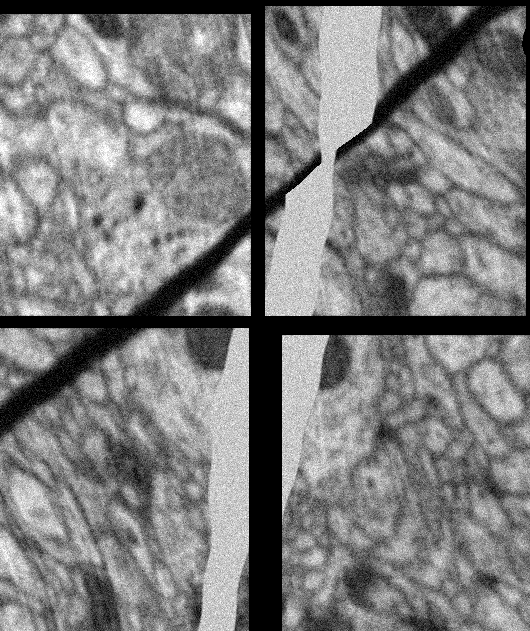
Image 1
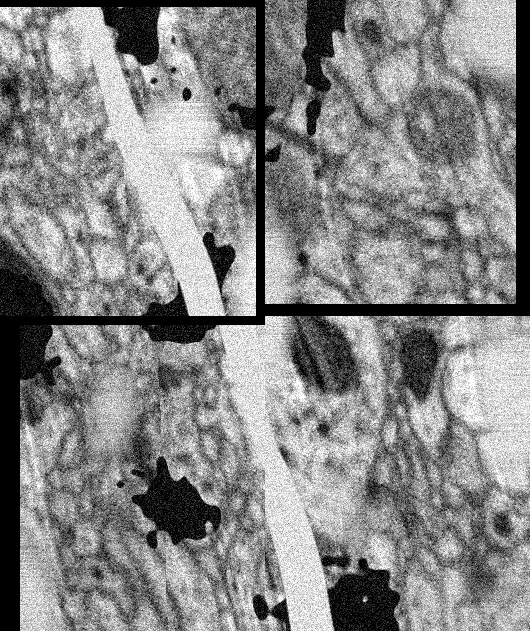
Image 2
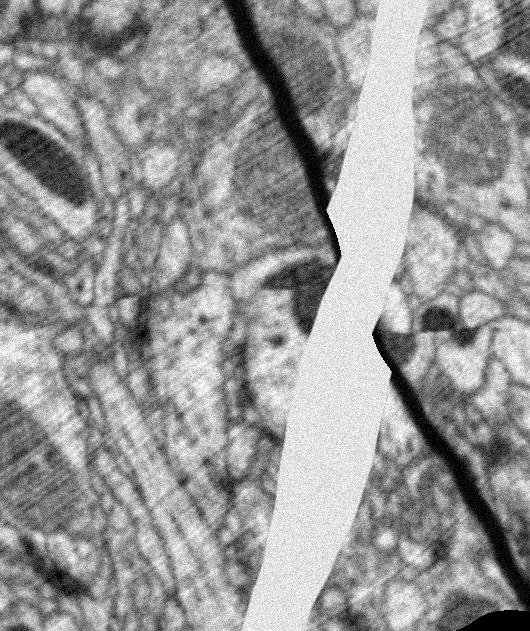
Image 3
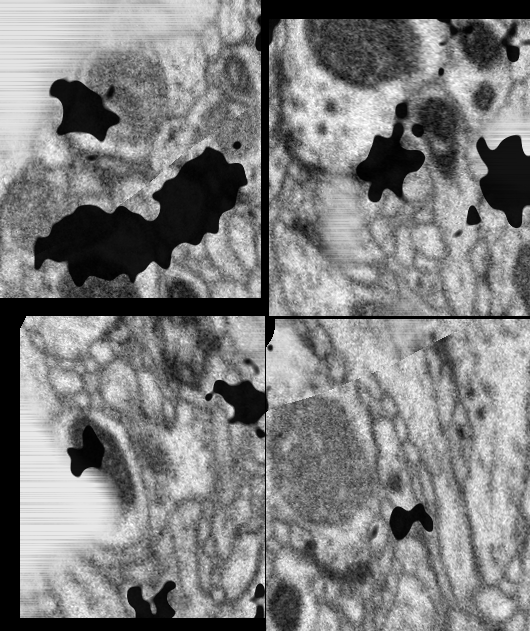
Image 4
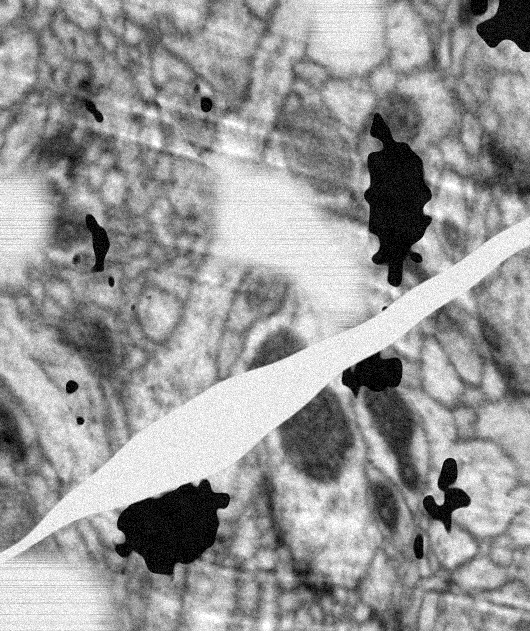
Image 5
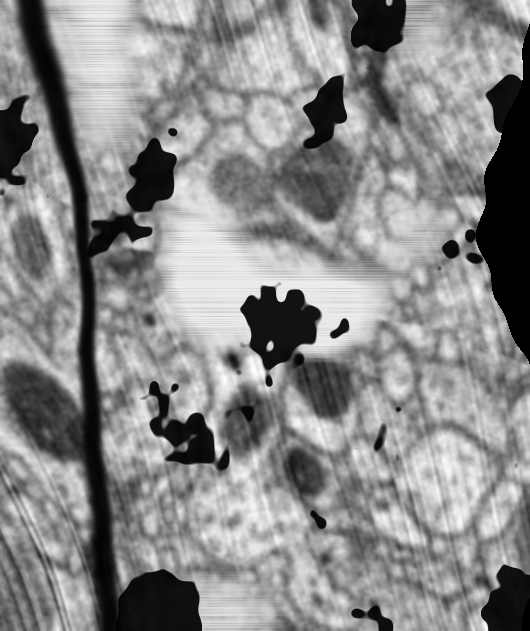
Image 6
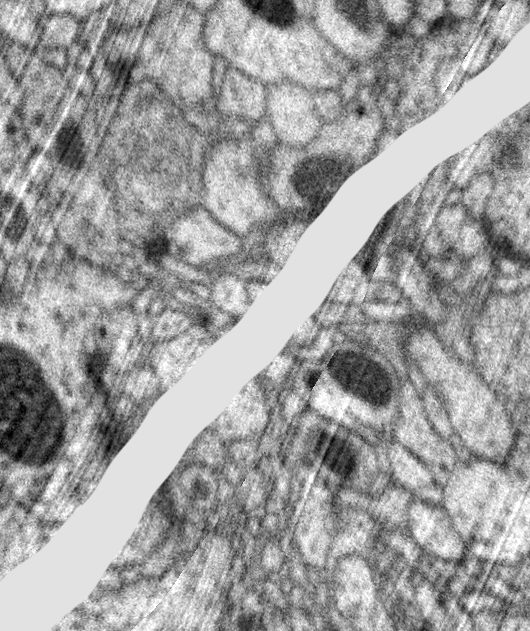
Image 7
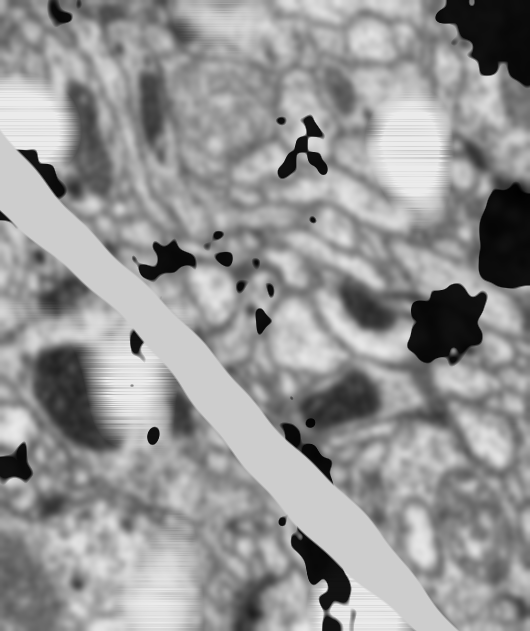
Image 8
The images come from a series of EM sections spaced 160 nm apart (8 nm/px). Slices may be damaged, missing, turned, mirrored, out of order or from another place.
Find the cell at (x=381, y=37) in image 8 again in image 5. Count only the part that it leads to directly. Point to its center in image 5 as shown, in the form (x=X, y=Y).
(x=351, y=102)

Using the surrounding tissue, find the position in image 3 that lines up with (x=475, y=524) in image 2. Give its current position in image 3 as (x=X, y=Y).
(x=529, y=477)

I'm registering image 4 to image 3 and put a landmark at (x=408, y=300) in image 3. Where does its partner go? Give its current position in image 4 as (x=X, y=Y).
(x=161, y=279)

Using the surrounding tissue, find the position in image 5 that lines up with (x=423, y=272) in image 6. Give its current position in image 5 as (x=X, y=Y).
(x=473, y=303)

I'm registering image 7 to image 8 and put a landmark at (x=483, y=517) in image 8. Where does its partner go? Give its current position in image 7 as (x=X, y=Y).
(x=419, y=590)

